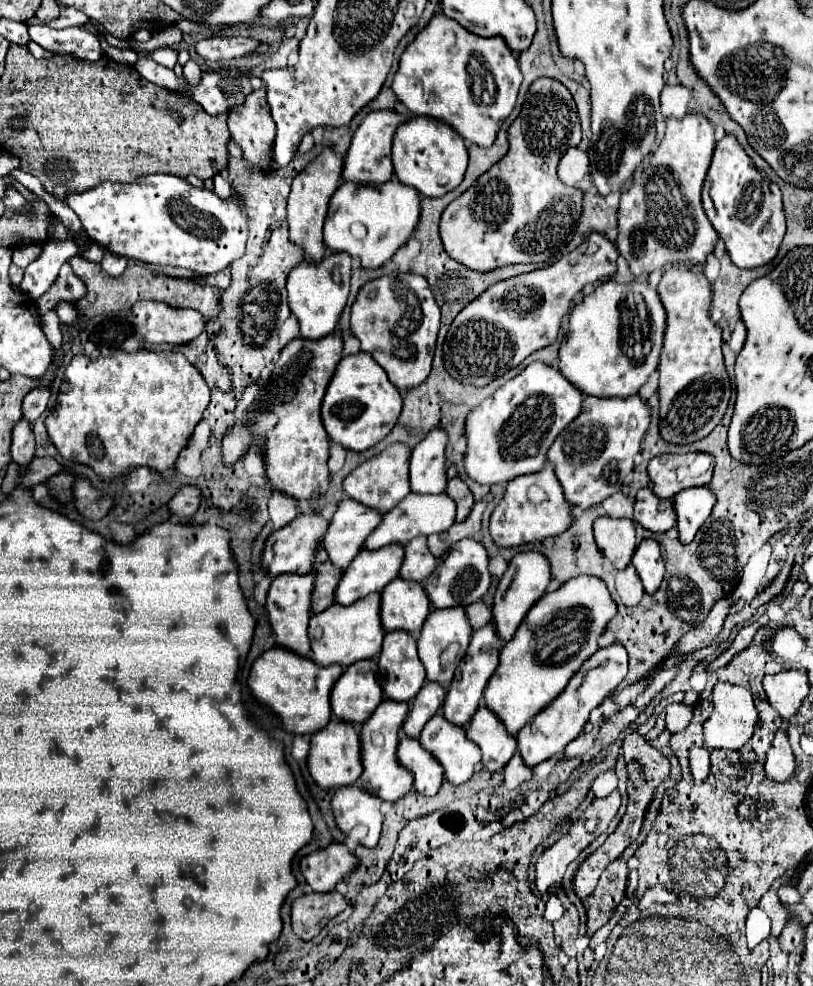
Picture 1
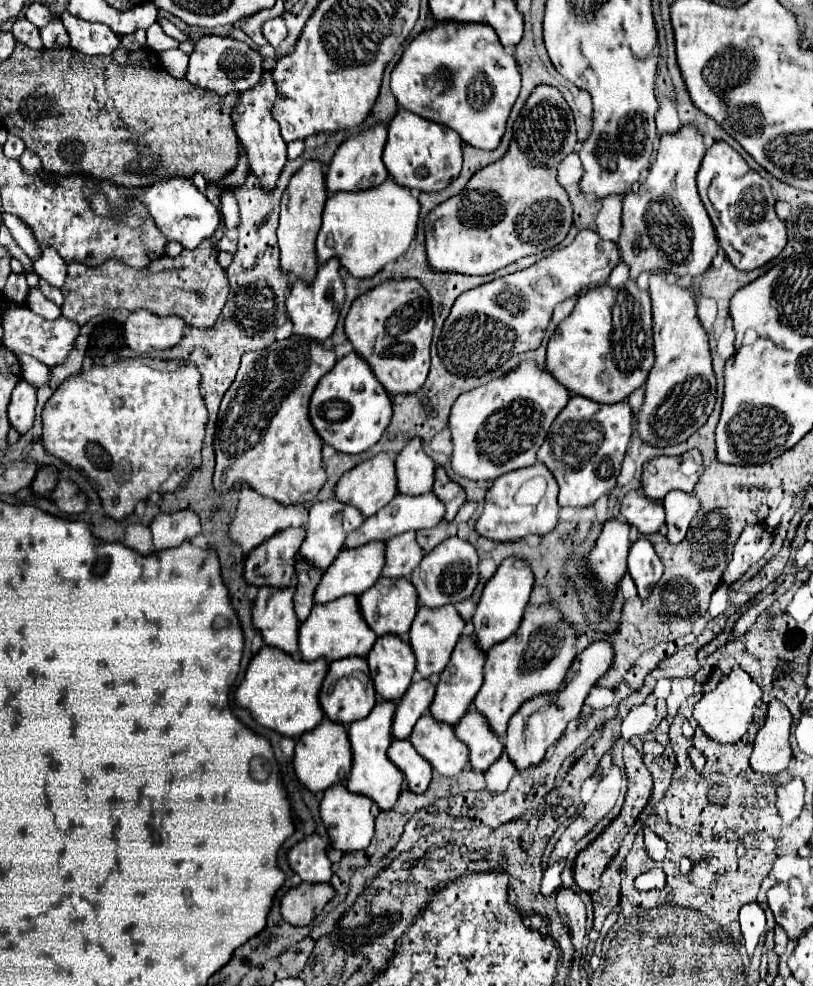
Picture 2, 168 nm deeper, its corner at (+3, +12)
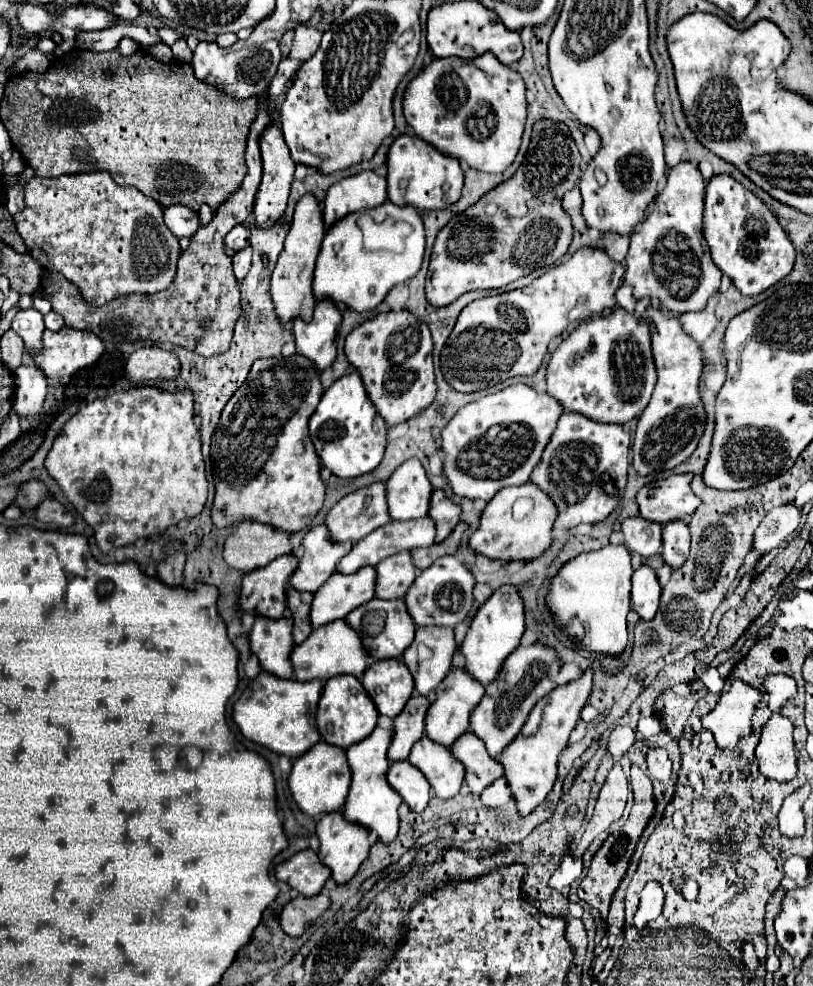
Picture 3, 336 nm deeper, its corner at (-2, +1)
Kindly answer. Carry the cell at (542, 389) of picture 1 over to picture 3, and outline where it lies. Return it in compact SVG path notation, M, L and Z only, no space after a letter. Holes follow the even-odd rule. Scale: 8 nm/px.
M514 383L494 395L464 405L442 429L446 453L444 475L460 497L490 501L508 485L524 485L540 461L564 407L548 393L538 393L526 383Z

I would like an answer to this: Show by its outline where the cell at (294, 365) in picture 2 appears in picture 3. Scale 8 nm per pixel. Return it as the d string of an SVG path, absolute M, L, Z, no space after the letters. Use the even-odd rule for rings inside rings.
M304 355L288 359L258 359L254 361L246 383L232 395L222 411L218 431L212 435L212 469L216 483L216 499L212 505L212 521L216 527L228 527L242 519L270 523L286 533L308 529L320 511L326 495L326 483L320 477L320 457L308 435L308 419L314 413L324 389L320 371L312 367Z

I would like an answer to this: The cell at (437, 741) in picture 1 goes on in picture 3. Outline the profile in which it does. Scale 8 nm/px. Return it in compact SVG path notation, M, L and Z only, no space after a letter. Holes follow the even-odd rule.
M424 735L418 743L414 743L408 761L426 775L436 797L450 799L458 795L464 781L464 765L448 747L434 743Z

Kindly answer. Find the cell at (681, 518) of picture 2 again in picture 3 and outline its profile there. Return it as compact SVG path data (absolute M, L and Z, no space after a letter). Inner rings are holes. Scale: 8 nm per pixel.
M674 519L666 527L662 527L662 557L664 561L678 569L684 565L684 559L690 551L690 531L686 523L680 523L680 519Z

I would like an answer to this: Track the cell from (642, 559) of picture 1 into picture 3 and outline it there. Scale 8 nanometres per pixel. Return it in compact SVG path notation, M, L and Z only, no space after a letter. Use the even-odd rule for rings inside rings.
M640 565L632 575L632 609L640 619L648 621L656 615L662 587L650 565Z

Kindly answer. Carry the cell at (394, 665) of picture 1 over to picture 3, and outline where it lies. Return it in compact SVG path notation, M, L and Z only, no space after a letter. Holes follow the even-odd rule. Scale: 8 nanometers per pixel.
M400 659L372 663L364 673L362 685L376 703L378 713L388 717L400 715L414 691L414 679Z

